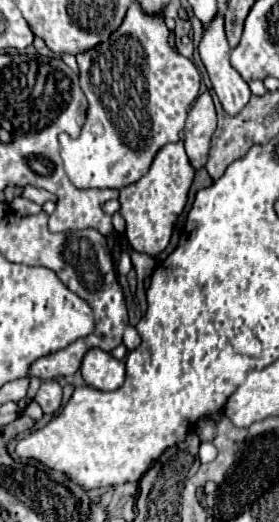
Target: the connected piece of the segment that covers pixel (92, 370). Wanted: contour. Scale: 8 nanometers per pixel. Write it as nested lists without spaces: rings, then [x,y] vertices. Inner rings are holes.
[[[93,348],[83,358],[81,374],[83,380],[97,390],[115,390],[125,382],[125,362],[105,350]]]

